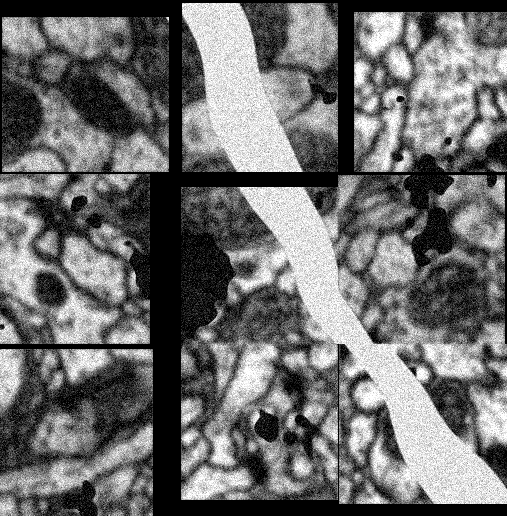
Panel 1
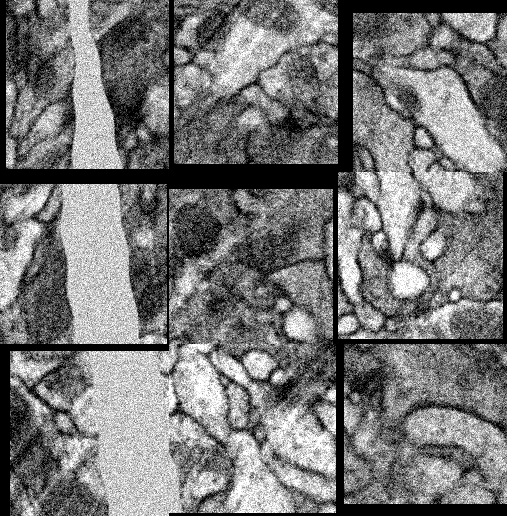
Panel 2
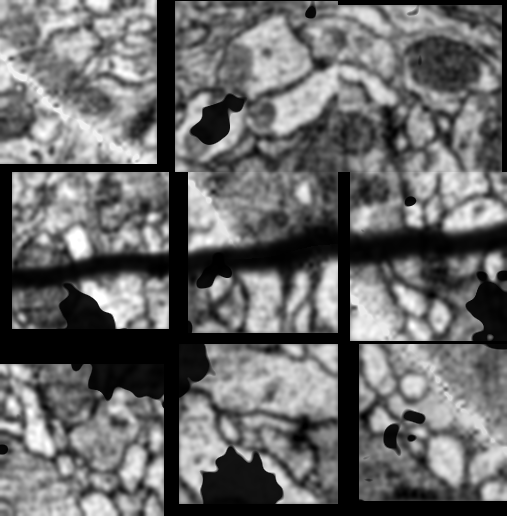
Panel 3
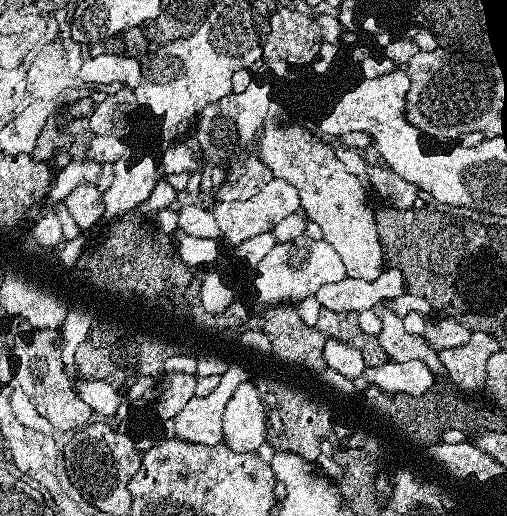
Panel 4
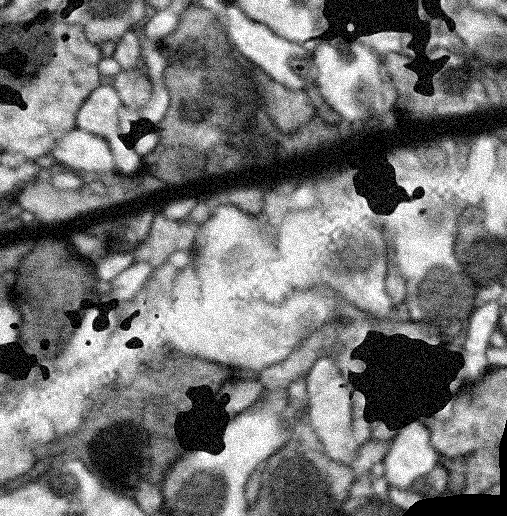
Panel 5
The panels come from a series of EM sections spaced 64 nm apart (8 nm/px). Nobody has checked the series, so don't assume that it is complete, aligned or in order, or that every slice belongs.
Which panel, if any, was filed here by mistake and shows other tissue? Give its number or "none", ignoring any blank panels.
1

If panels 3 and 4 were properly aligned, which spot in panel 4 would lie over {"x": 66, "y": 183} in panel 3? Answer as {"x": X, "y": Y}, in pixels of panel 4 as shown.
{"x": 38, "y": 79}

